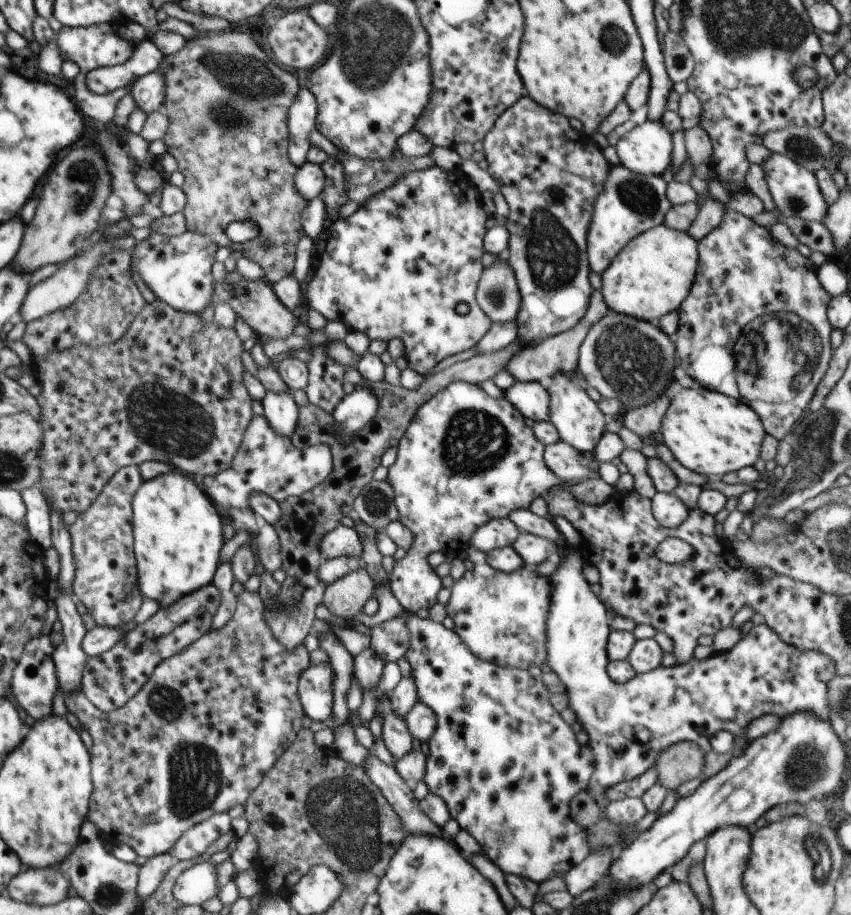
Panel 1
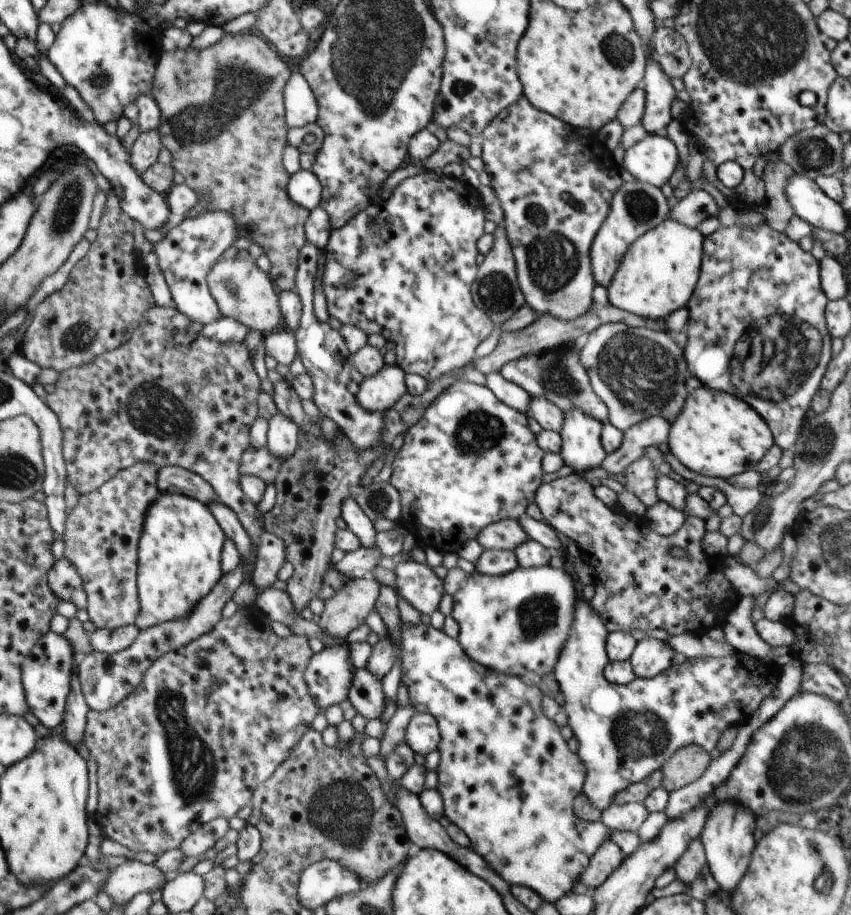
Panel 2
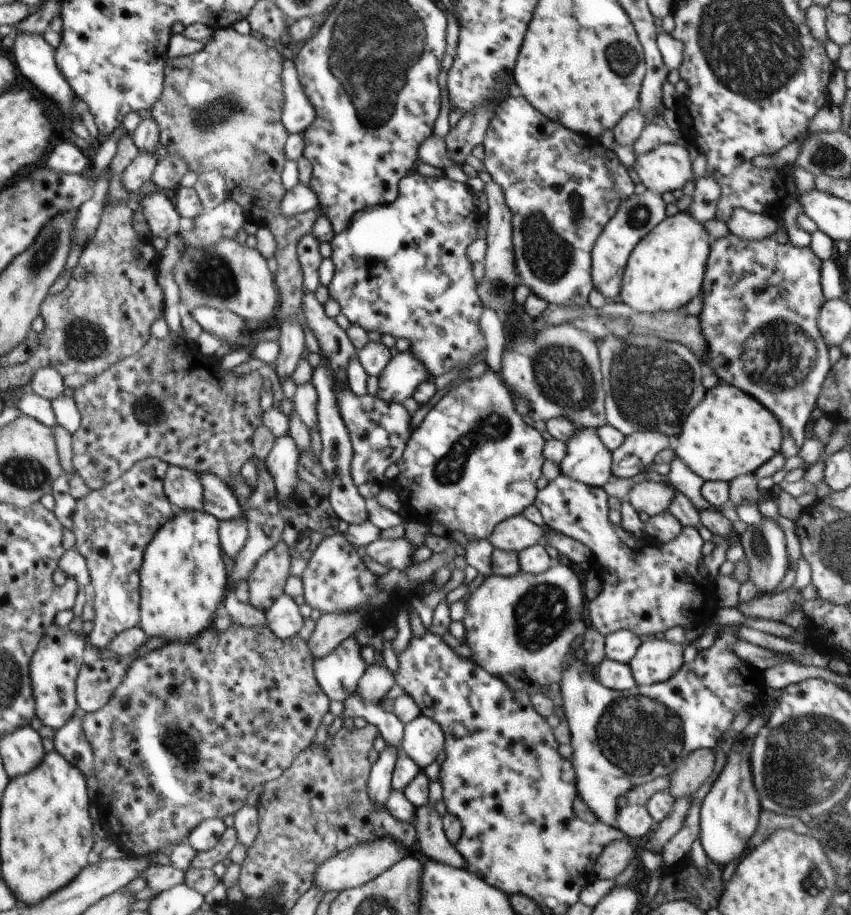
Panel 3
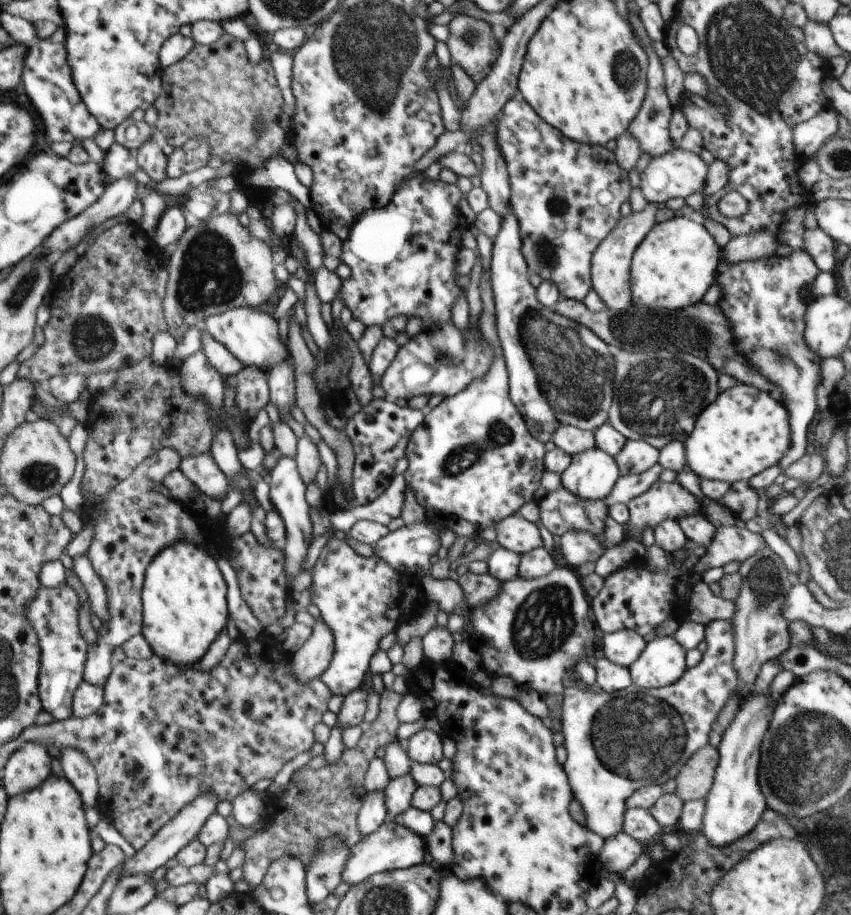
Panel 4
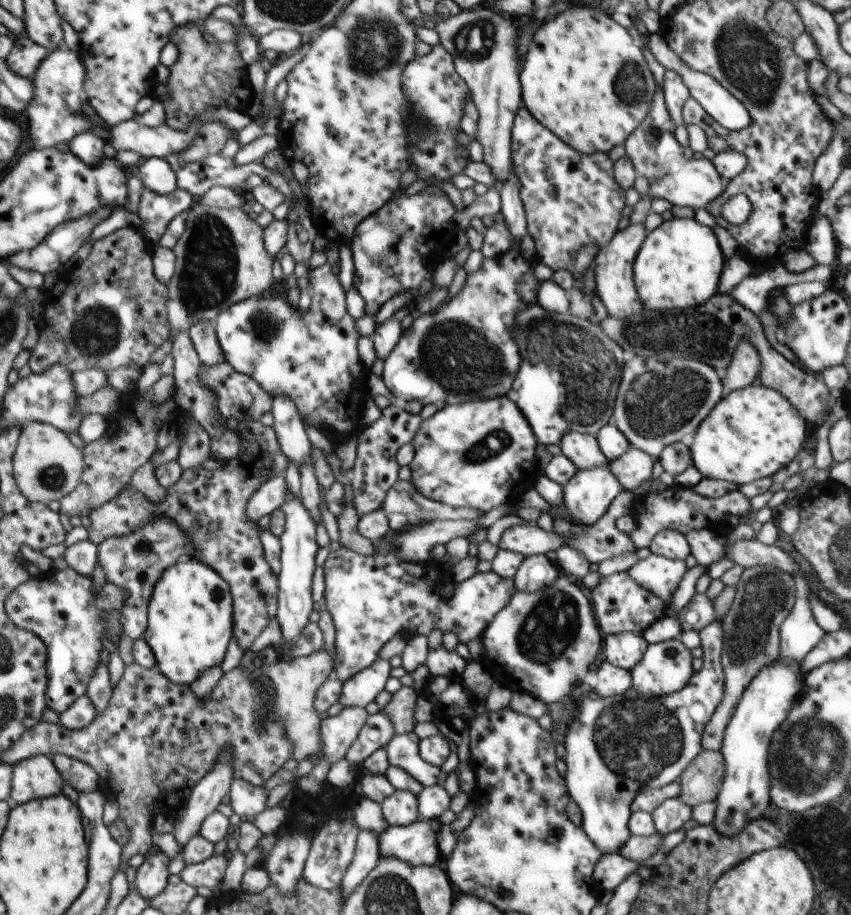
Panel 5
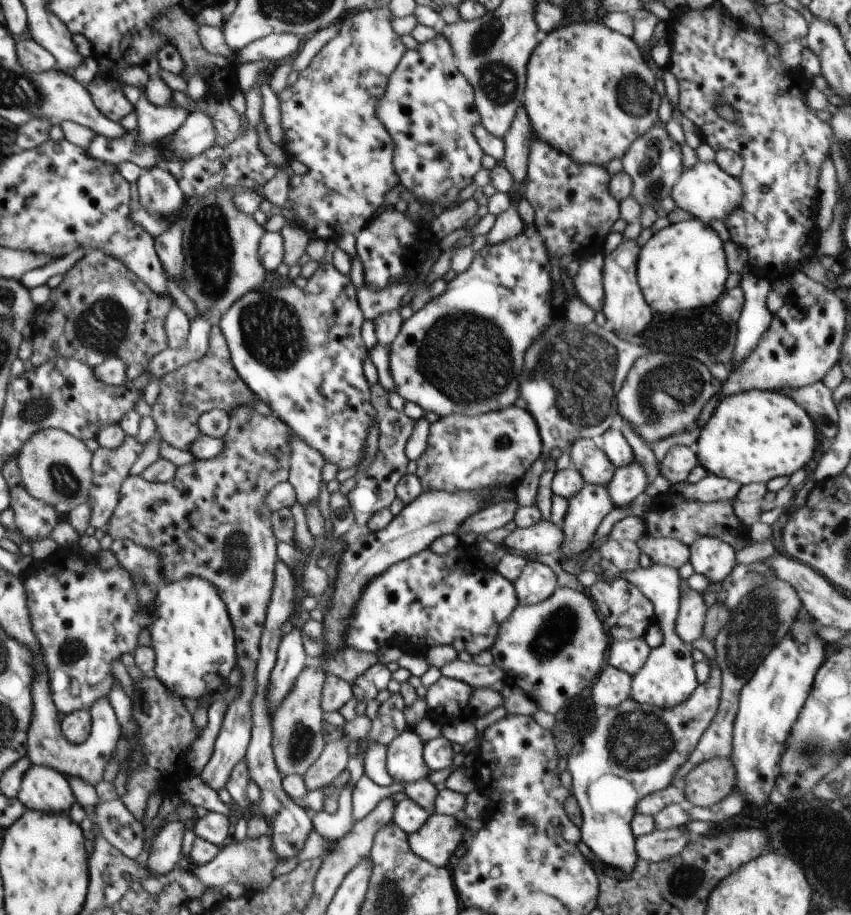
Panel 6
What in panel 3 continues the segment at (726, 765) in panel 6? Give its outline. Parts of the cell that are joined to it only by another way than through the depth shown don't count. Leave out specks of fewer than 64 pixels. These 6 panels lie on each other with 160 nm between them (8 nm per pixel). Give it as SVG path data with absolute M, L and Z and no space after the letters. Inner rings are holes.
M696 749L680 766L668 776L670 784L667 791L675 798L690 797L710 778L714 772L715 751Z

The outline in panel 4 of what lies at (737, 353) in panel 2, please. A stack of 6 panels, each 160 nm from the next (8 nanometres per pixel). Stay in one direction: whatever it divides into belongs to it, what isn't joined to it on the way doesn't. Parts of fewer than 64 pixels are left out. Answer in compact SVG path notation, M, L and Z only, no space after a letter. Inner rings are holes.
M798 249L797 251L794 251L789 257L778 257L774 256L772 258L769 258L767 261L746 261L746 262L741 262L738 263L737 265L729 265L728 263L725 263L723 261L723 258L721 258L721 261L719 262L719 265L717 266L717 273L715 276L715 282L718 283L722 288L723 288L723 296L721 297L721 302L718 304L718 306L723 310L723 313L725 314L725 317L731 322L731 329L733 330L733 337L734 337L734 332L736 332L736 346L742 346L740 350L744 350L746 348L746 358L748 358L748 362L750 364L754 364L758 370L760 370L760 374L764 375L768 380L771 380L774 384L778 385L778 392L780 392L779 395L776 395L778 400L783 403L785 406L786 410L789 412L789 423L790 423L790 428L791 428L791 445L790 448L787 450L787 453L781 458L781 461L779 462L778 466L783 470L783 472L794 462L797 460L800 460L807 452L806 448L808 448L808 426L810 426L810 422L814 420L814 416L816 416L816 411L818 410L816 406L816 386L818 386L818 383L822 381L821 378L821 368L819 367L819 364L821 363L821 358L813 351L810 350L810 347L805 343L805 338L804 338L804 331L805 331L805 312L807 311L807 304L812 300L815 299L816 297L810 297L807 294L807 290L811 289L811 284L815 281L815 278L818 276L819 273L819 268L816 266L816 263L812 260L812 257L803 249Z

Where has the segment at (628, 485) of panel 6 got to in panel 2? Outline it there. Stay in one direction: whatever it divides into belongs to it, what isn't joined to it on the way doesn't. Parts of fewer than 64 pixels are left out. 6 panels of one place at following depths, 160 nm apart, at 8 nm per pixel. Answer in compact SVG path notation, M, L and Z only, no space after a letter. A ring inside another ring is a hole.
M662 417L645 418L623 432L622 444L606 455L601 466L610 474L620 474L636 460L645 456L645 450L650 447L662 446L669 439L670 422Z

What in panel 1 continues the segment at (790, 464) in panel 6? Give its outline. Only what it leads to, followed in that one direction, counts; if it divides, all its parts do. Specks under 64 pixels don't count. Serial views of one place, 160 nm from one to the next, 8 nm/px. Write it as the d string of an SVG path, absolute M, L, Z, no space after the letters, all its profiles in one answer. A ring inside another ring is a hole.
M702 386L682 390L672 398L661 426L664 444L682 466L704 476L724 476L744 467L753 467L761 457L761 448L767 432L760 417L743 399L735 399L718 391L711 391Z

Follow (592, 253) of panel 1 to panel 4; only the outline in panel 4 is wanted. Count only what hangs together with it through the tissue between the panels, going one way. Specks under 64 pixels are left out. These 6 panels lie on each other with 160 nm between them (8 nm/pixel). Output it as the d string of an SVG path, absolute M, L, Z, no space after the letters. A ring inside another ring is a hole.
M645 203L643 210L630 213L619 218L618 224L608 233L608 236L596 247L591 258L591 281L598 296L606 303L608 309L620 312L633 306L630 266L638 245L646 238L649 230L656 222L656 205Z

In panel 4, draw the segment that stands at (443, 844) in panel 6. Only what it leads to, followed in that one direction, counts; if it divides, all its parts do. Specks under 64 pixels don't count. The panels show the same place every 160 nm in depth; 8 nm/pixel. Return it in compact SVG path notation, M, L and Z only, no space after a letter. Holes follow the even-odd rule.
M388 819L372 835L362 837L354 846L351 846L350 858L341 875L343 882L352 886L365 881L373 874L390 872L396 869L407 869L421 865L428 860L426 840L412 829Z

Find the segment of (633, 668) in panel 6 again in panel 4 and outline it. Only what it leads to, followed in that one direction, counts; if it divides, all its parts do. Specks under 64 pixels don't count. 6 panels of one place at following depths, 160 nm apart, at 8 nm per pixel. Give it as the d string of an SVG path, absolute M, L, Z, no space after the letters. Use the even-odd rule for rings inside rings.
M630 629L606 633L602 638L602 652L610 662L629 668L643 653L647 642L643 636Z

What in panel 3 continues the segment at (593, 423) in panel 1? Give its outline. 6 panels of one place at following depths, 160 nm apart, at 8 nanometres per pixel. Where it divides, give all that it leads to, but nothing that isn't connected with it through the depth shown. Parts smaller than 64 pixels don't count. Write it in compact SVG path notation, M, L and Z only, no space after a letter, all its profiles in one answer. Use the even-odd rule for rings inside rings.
M580 429L566 443L567 453L559 464L563 475L591 487L603 488L613 476L613 454L593 429Z

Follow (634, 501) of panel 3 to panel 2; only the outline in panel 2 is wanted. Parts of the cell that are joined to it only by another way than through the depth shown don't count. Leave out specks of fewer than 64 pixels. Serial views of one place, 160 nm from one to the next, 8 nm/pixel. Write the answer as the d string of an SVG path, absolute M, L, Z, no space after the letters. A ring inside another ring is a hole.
M648 457L636 459L624 473L626 490L635 494L646 507L654 506L659 501L656 488L657 466Z

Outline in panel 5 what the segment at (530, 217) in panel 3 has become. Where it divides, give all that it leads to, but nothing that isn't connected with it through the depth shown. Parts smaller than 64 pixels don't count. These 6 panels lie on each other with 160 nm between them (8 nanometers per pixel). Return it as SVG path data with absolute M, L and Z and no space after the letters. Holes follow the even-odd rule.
M520 107L516 113L511 139L513 170L520 179L527 232L533 238L537 262L549 266L553 271L571 270L579 285L581 276L594 264L596 255L617 233L618 222L626 206L625 190L614 178L613 161L607 153L586 155L574 150L551 130L542 126L526 107Z

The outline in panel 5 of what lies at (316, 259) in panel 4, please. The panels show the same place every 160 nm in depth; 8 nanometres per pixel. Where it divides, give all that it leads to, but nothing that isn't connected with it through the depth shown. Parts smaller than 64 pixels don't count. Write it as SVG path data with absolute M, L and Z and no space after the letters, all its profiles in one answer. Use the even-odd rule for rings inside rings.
M220 152L196 162L183 164L175 173L177 174L177 188L192 195L194 201L200 200L212 187L228 187L241 194L249 195L254 187L262 183L270 183L273 187L276 187L283 194L283 197L287 198L285 202L290 206L291 202L295 201L292 189L283 174L276 169L268 168L262 160L236 165L234 158L223 156Z

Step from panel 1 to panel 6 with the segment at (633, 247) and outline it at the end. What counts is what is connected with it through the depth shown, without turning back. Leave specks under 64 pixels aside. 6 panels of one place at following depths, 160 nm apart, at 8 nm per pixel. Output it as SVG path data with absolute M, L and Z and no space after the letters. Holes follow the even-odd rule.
M696 217L670 223L654 233L640 249L637 260L638 284L653 312L690 310L716 302L730 273L720 236Z

